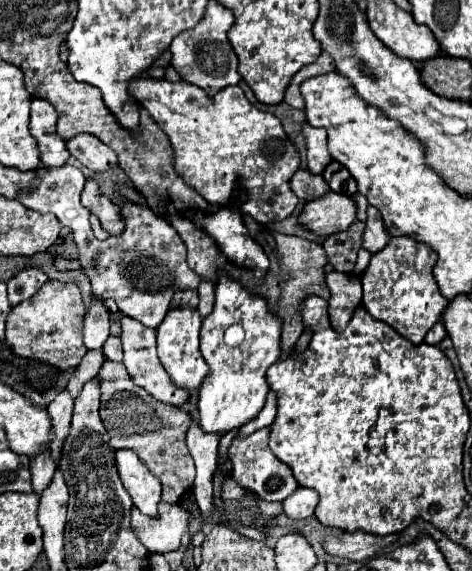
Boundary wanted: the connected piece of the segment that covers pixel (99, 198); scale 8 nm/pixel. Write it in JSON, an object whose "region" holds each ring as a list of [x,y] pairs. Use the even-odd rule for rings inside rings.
{"region":[[[86,181],[82,191],[82,205],[88,207],[100,219],[102,229],[108,231],[110,235],[120,235],[124,231],[124,219],[120,215],[120,207],[100,193],[96,181]]]}

